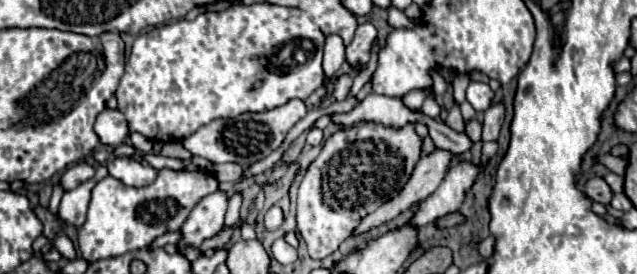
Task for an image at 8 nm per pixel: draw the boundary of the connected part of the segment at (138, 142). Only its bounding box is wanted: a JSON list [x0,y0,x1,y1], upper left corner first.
[130,133,152,153]

